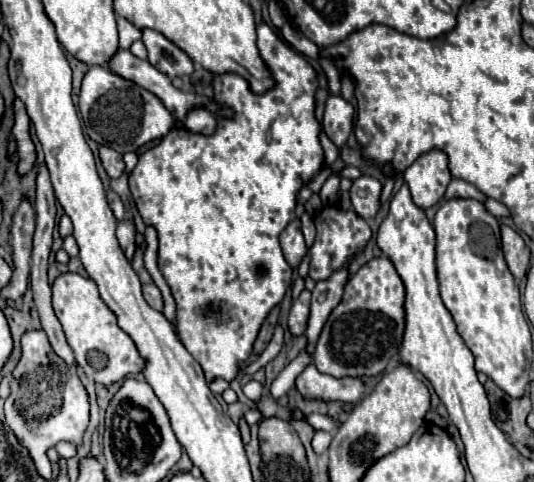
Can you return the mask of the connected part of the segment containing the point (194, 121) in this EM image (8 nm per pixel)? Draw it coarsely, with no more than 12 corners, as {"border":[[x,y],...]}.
{"border":[[203,107],[187,113],[185,128],[194,133],[211,134],[215,115]]}

